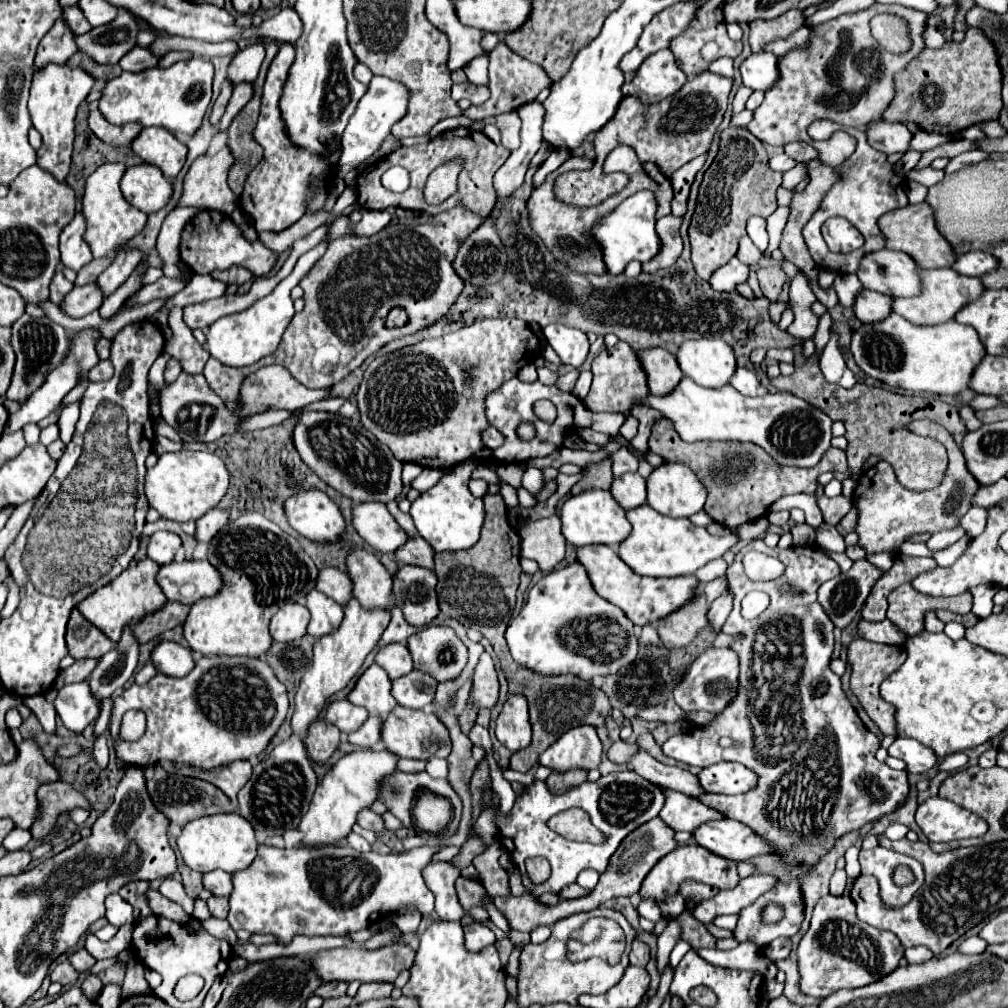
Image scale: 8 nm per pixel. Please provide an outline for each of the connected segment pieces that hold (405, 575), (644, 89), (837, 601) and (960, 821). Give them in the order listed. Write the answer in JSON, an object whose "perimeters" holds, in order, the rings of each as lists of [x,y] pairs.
{"perimeters":[[[[401,566],[393,582],[393,594],[397,598],[397,608],[401,608],[411,626],[427,626],[439,614],[435,584],[437,578],[433,570]]],[[[665,48],[645,58],[635,72],[635,78],[629,84],[623,84],[623,94],[639,96],[645,104],[651,104],[675,94],[685,80],[685,74],[675,64],[673,52]]],[[[867,560],[853,562],[851,570],[821,584],[817,592],[817,602],[829,614],[837,628],[849,626],[869,596],[873,584],[883,576],[883,572]]],[[[938,796],[918,806],[915,820],[931,842],[975,838],[987,832],[985,820]]]]}

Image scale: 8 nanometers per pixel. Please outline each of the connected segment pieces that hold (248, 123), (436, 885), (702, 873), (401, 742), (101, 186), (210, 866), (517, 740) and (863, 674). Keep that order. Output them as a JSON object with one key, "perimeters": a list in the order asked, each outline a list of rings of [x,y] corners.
{"perimeters":[[[[268,43],[265,45],[266,55],[261,66],[261,72],[257,76],[257,80],[253,82],[253,96],[251,100],[245,104],[245,108],[233,118],[231,126],[227,128],[227,146],[233,154],[233,168],[229,168],[229,188],[240,196],[243,192],[243,184],[245,178],[249,174],[249,170],[261,160],[263,156],[263,148],[253,140],[253,128],[257,124],[257,116],[259,116],[259,104],[261,104],[261,90],[263,90],[263,82],[265,82],[265,72],[267,66],[270,66],[274,57],[279,51],[276,43]]],[[[429,862],[423,868],[423,880],[435,894],[435,910],[443,920],[449,922],[459,922],[465,914],[455,894],[455,880],[459,876],[461,870],[451,862]]],[[[677,846],[673,852],[669,852],[667,856],[663,856],[653,872],[649,872],[649,876],[643,880],[641,884],[641,898],[655,898],[655,900],[663,900],[667,896],[673,896],[679,890],[679,884],[683,880],[697,880],[703,884],[711,884],[715,888],[723,888],[729,890],[739,882],[737,876],[737,866],[721,856],[713,856],[709,850],[699,848],[699,846]]],[[[395,706],[381,724],[381,742],[385,746],[385,750],[403,756],[403,758],[419,758],[419,760],[427,760],[431,756],[437,758],[447,758],[451,752],[451,740],[449,740],[449,732],[447,728],[437,720],[437,716],[433,712],[425,712],[425,710],[409,710],[403,706]]],[[[117,162],[101,164],[101,168],[97,168],[85,180],[85,194],[83,194],[81,212],[85,216],[87,230],[85,230],[83,238],[89,244],[95,258],[103,258],[109,252],[119,250],[127,240],[131,240],[135,234],[139,234],[145,228],[147,214],[143,214],[141,210],[131,206],[119,190],[119,180],[121,180],[125,168],[127,168],[125,164],[117,164]]],[[[213,814],[195,818],[181,828],[177,838],[177,848],[183,862],[197,872],[211,872],[211,870],[225,870],[229,874],[247,868],[257,856],[257,840],[253,826],[239,814]]],[[[509,694],[509,700],[505,702],[497,718],[495,734],[497,740],[505,744],[511,752],[527,748],[531,744],[531,724],[525,696]]],[[[857,638],[849,644],[847,658],[849,658],[847,662],[851,666],[851,690],[857,694],[859,702],[867,710],[869,718],[881,728],[881,732],[885,736],[895,734],[895,718],[893,718],[895,708],[891,704],[887,704],[885,700],[881,700],[879,686],[891,672],[895,672],[905,662],[905,648],[900,645],[886,645]]]]}

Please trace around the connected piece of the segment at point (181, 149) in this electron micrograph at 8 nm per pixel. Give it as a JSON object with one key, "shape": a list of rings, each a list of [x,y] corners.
{"shape":[[[143,128],[137,138],[131,142],[133,152],[147,164],[161,168],[161,172],[173,180],[185,164],[187,146],[181,144],[169,130],[165,128]]]}

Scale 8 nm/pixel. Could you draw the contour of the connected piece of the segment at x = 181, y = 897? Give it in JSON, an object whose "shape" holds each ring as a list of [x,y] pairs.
{"shape":[[[173,876],[165,878],[165,880],[161,882],[161,886],[159,886],[159,892],[161,892],[163,896],[171,898],[173,902],[179,902],[187,914],[193,912],[193,900],[183,892],[183,886],[181,886],[181,882],[179,882],[177,878],[173,878]]]}

